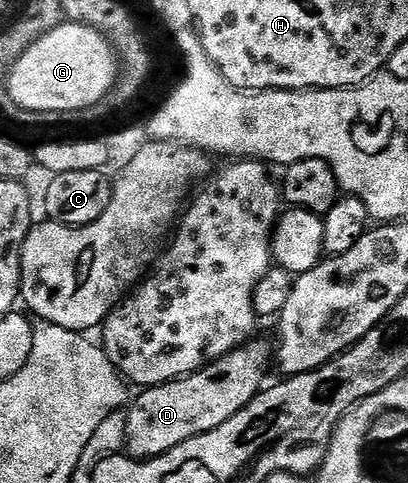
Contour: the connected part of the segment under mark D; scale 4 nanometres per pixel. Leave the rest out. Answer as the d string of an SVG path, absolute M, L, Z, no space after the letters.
M254 337L215 362L200 367L195 373L144 388L141 396L127 407L124 450L132 458L142 461L158 459L163 453L175 449L175 445L191 441L191 437L219 429L223 421L231 421L231 417L235 417L235 413L239 413L239 409L248 405L266 386L265 374L274 359L275 351L270 340L268 343L265 339Z

